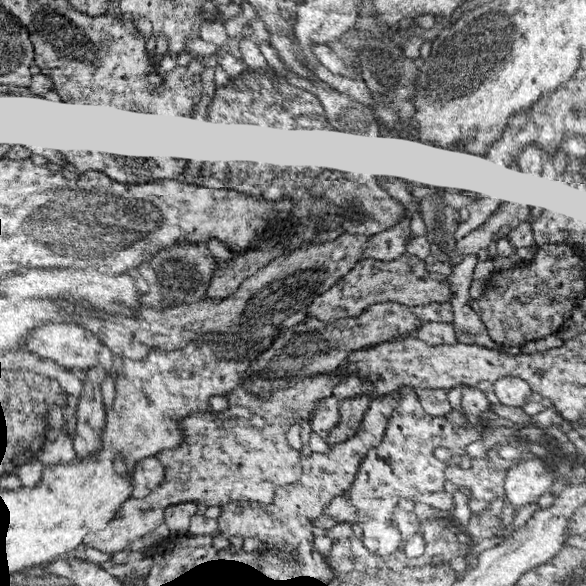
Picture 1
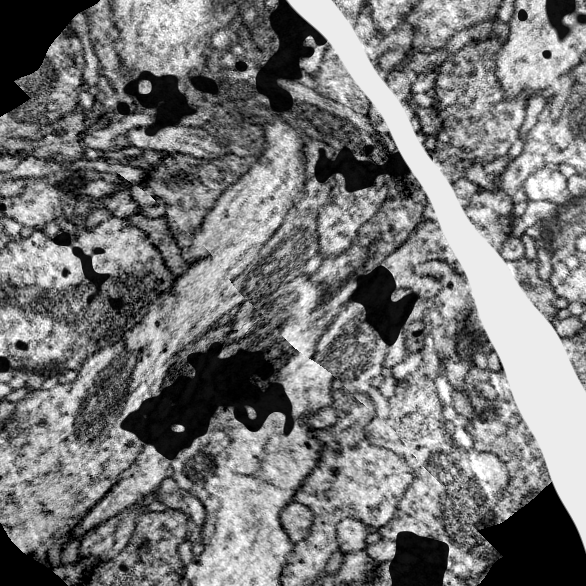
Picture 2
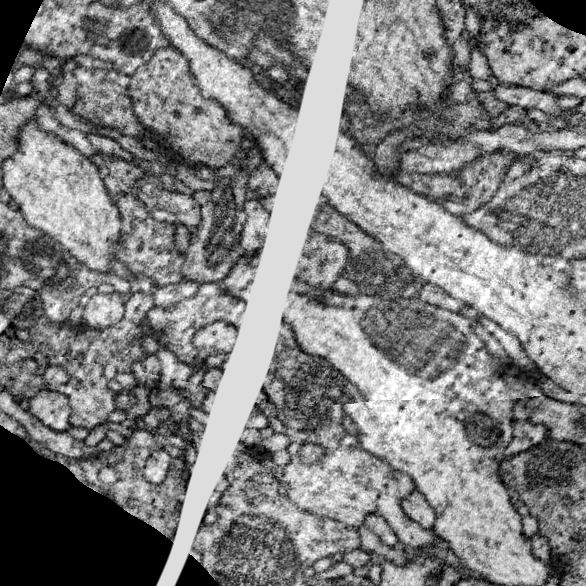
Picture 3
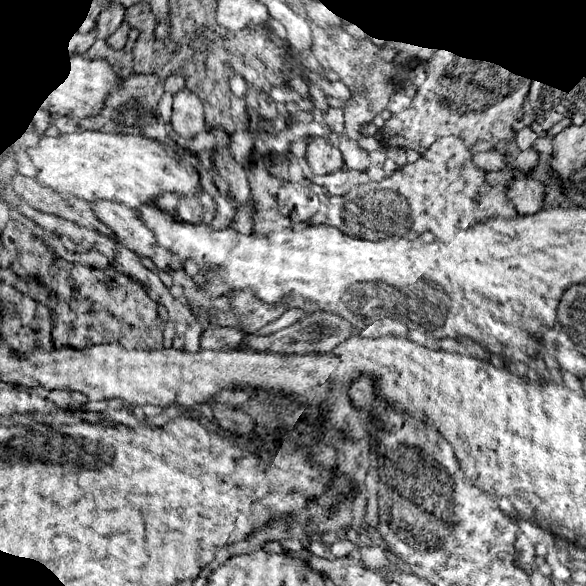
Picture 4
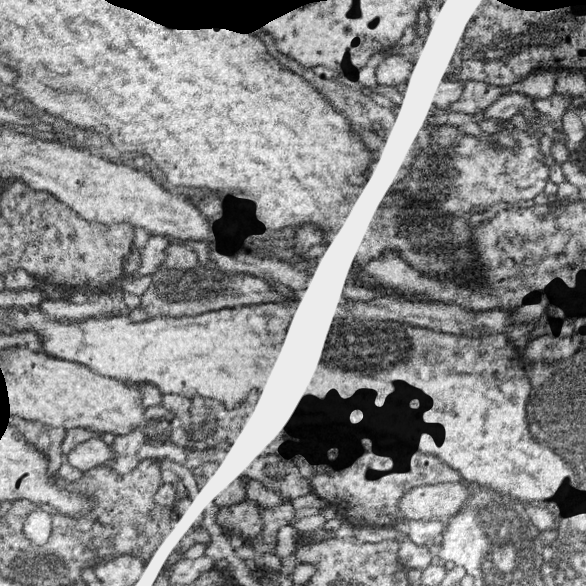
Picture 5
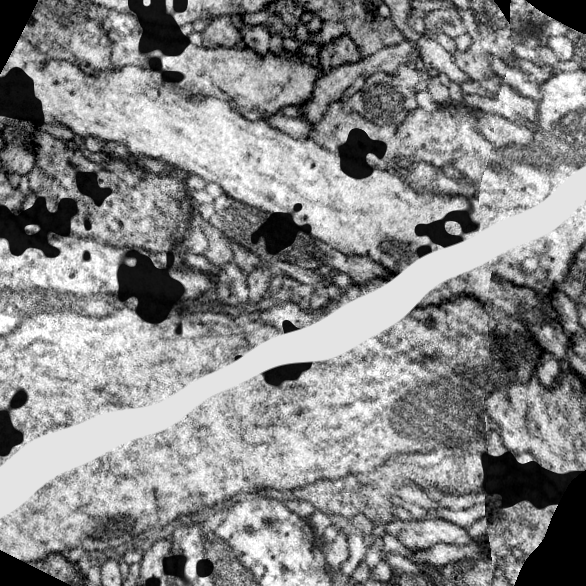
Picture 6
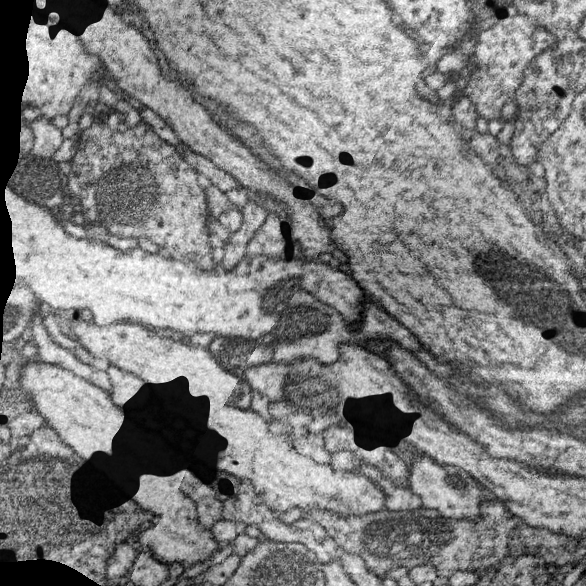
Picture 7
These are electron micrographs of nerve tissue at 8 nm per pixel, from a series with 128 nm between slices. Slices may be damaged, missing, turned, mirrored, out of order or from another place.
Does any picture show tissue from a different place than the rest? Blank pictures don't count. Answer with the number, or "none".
none

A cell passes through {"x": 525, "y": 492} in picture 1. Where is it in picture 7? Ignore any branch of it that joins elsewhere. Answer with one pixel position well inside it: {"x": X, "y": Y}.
{"x": 145, "y": 574}

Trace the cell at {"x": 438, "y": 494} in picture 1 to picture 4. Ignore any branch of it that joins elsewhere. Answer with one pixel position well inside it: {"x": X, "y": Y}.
{"x": 297, "y": 201}

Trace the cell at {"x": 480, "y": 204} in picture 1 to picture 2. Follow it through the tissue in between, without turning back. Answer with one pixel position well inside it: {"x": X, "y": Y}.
{"x": 390, "y": 60}

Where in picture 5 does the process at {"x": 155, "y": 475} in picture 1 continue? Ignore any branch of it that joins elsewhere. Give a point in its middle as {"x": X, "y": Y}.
{"x": 442, "y": 502}

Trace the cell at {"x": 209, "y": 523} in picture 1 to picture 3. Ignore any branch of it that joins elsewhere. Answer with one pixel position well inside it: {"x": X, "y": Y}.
{"x": 359, "y": 558}

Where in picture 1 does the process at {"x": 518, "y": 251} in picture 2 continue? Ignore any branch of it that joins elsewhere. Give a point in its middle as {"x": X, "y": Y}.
{"x": 435, "y": 401}

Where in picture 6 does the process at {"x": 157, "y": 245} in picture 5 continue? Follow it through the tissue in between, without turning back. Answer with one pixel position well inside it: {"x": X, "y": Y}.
{"x": 196, "y": 242}

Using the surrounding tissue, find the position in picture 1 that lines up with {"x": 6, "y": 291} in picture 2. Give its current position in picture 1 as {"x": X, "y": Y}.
{"x": 86, "y": 42}

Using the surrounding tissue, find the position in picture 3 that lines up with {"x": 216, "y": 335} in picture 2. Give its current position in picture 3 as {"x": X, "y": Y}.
{"x": 446, "y": 298}

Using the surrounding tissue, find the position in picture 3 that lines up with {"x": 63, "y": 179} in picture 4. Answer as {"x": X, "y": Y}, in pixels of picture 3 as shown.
{"x": 61, "y": 177}

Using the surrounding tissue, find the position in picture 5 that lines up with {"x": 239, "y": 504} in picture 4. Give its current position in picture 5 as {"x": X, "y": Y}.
{"x": 269, "y": 121}

